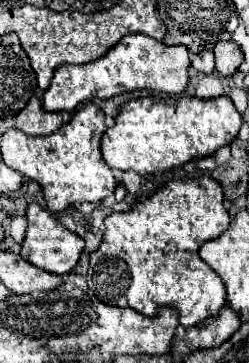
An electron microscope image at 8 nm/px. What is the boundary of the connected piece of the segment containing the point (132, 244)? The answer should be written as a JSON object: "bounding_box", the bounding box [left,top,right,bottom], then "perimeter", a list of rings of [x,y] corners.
{"bounding_box":[88,178,230,326],"perimeter":[[[210,178],[172,179],[156,190],[146,202],[136,204],[130,212],[110,214],[106,220],[106,232],[102,244],[90,254],[88,288],[104,304],[118,308],[134,308],[146,316],[154,316],[160,306],[172,306],[180,314],[182,326],[194,326],[210,316],[216,316],[226,302],[226,286],[220,276],[198,256],[198,248],[216,236],[220,236],[228,224],[230,214],[224,208],[224,190]]]}

